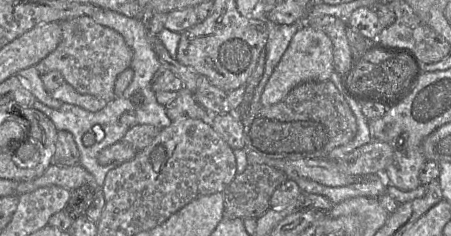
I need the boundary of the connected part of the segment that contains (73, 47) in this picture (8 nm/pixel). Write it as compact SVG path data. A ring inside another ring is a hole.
M89 16L60 21L62 39L58 47L35 67L40 75L59 71L78 93L95 96L105 102L115 99L117 77L130 68L133 51L115 30L96 23Z

